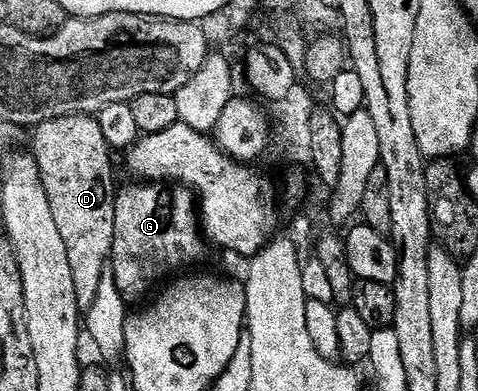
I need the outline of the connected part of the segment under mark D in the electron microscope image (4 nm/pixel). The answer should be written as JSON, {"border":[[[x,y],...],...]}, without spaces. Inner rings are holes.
{"border":[[[73,114],[48,120],[33,127],[32,134],[32,153],[40,168],[40,180],[44,180],[44,192],[48,192],[48,204],[52,204],[52,217],[56,219],[56,228],[64,240],[65,250],[68,251],[68,264],[72,267],[72,285],[76,290],[78,309],[86,312],[96,300],[101,274],[108,267],[116,228],[116,185],[114,186],[114,162],[110,159],[112,151],[108,140],[104,140],[104,135],[100,133],[97,117],[88,114]]]}

